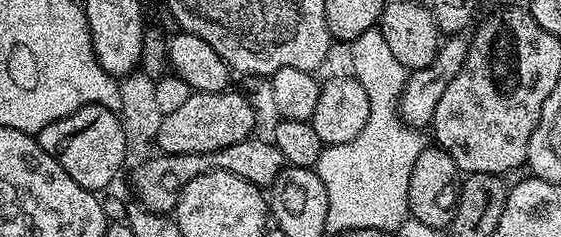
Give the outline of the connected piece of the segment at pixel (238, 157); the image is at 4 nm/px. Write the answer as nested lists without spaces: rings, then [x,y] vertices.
[[[258,135],[245,137],[240,143],[232,143],[232,147],[220,147],[220,151],[208,151],[207,153],[162,153],[161,155],[153,155],[146,162],[140,163],[132,169],[130,174],[130,185],[134,188],[137,204],[143,205],[145,209],[151,209],[153,213],[173,214],[178,207],[178,200],[184,191],[184,187],[188,187],[188,183],[192,183],[192,179],[196,179],[205,173],[212,171],[228,171],[232,175],[240,175],[240,179],[244,179],[248,183],[259,187],[269,187],[276,179],[276,175],[280,173],[284,167],[284,162],[280,151],[274,146],[273,140],[266,139],[261,141]]]

